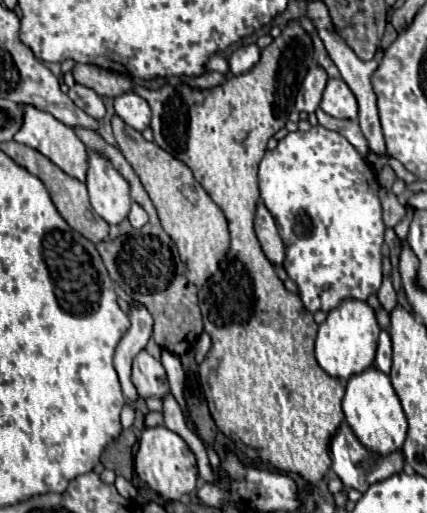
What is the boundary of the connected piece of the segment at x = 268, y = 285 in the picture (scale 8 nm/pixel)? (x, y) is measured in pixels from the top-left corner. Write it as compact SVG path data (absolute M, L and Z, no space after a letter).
M290 22L282 34L268 46L262 50L262 56L260 56L260 62L248 72L248 74L240 74L240 76L232 76L228 78L228 82L224 86L218 86L214 90L192 90L188 84L180 84L180 86L162 86L160 90L144 90L140 86L136 86L136 92L146 98L146 102L150 104L152 108L152 132L154 132L154 142L162 148L162 150L168 150L174 158L182 160L194 174L194 178L202 184L202 188L208 192L208 196L222 208L226 220L228 220L228 226L230 226L230 250L226 252L224 260L220 262L220 278L212 284L212 286L202 286L198 290L198 304L200 304L200 312L202 312L202 320L204 320L204 332L208 332L208 336L212 338L212 346L204 358L204 362L200 364L200 382L202 382L202 390L204 390L204 398L208 402L208 408L210 408L210 414L214 418L214 424L216 428L226 436L230 438L236 446L240 446L240 452L244 452L246 458L254 460L256 464L266 464L266 466L272 466L280 472L286 472L286 474L300 474L306 482L320 482L324 478L324 474L330 470L330 456L328 456L328 444L330 444L330 438L332 434L338 430L340 422L344 420L344 414L342 414L342 408L340 408L340 402L344 398L344 386L338 378L332 378L328 376L316 362L314 358L314 340L316 340L316 332L318 332L318 324L314 322L312 314L304 308L302 300L298 294L292 294L284 288L282 280L278 278L278 274L274 272L274 266L268 262L268 258L264 256L262 248L260 248L260 242L256 238L256 232L254 232L254 218L256 218L256 204L258 204L258 198L260 198L260 192L258 192L258 164L266 152L266 144L268 140L280 130L286 126L288 122L288 116L294 108L294 98L298 94L298 86L300 86L300 78L306 76L308 72L308 66L312 62L312 40L308 36L308 32L298 24L298 22Z

